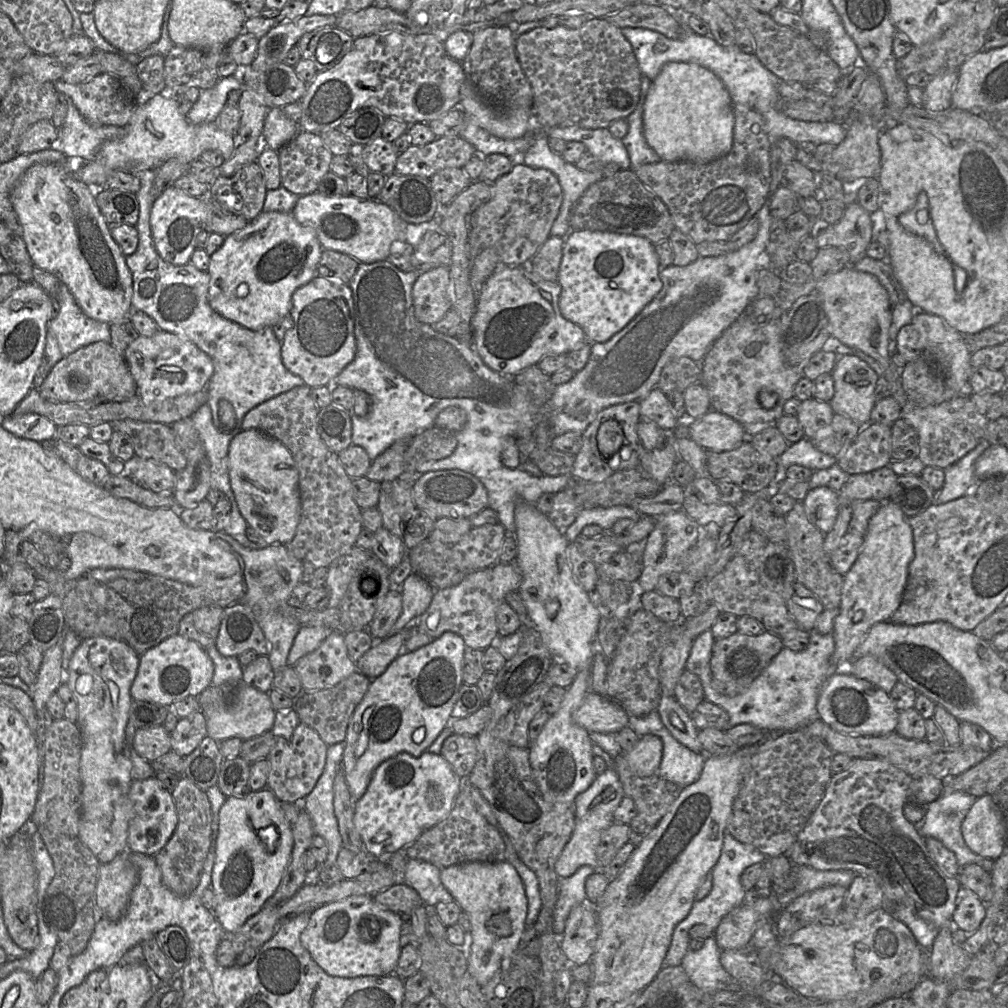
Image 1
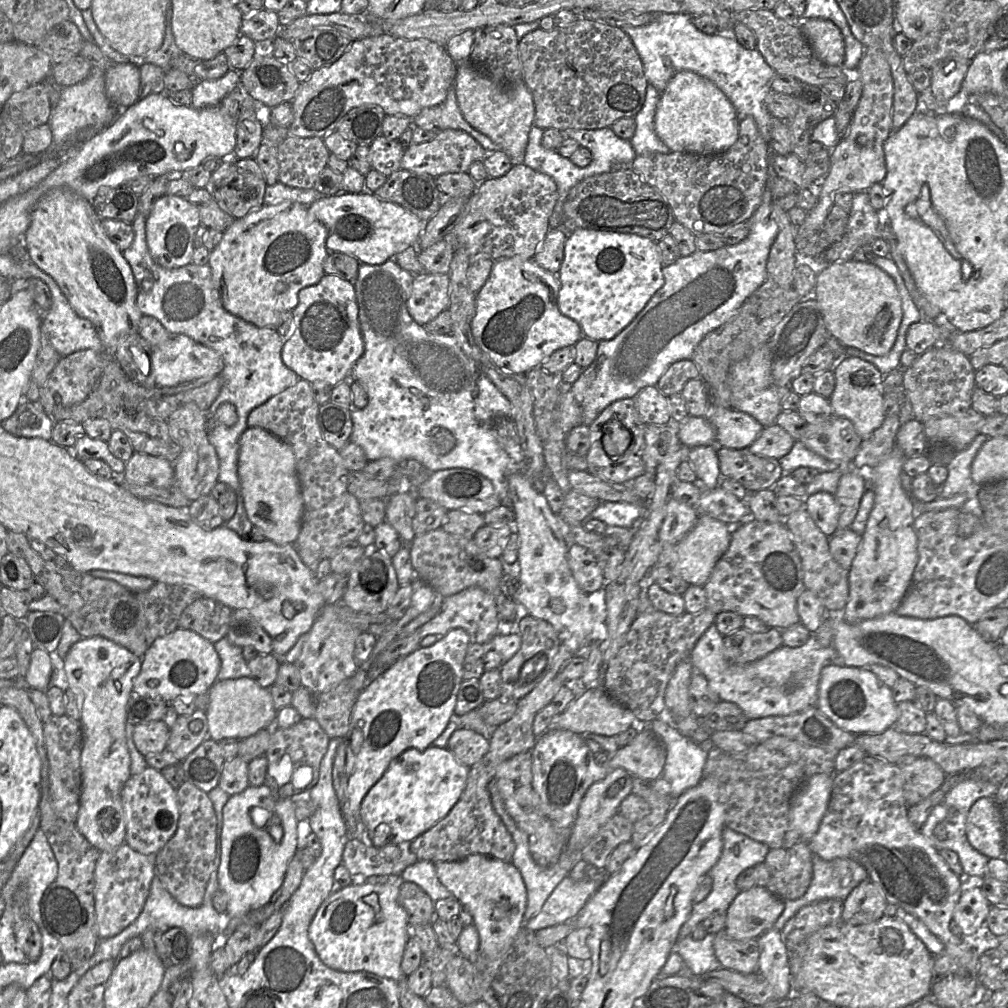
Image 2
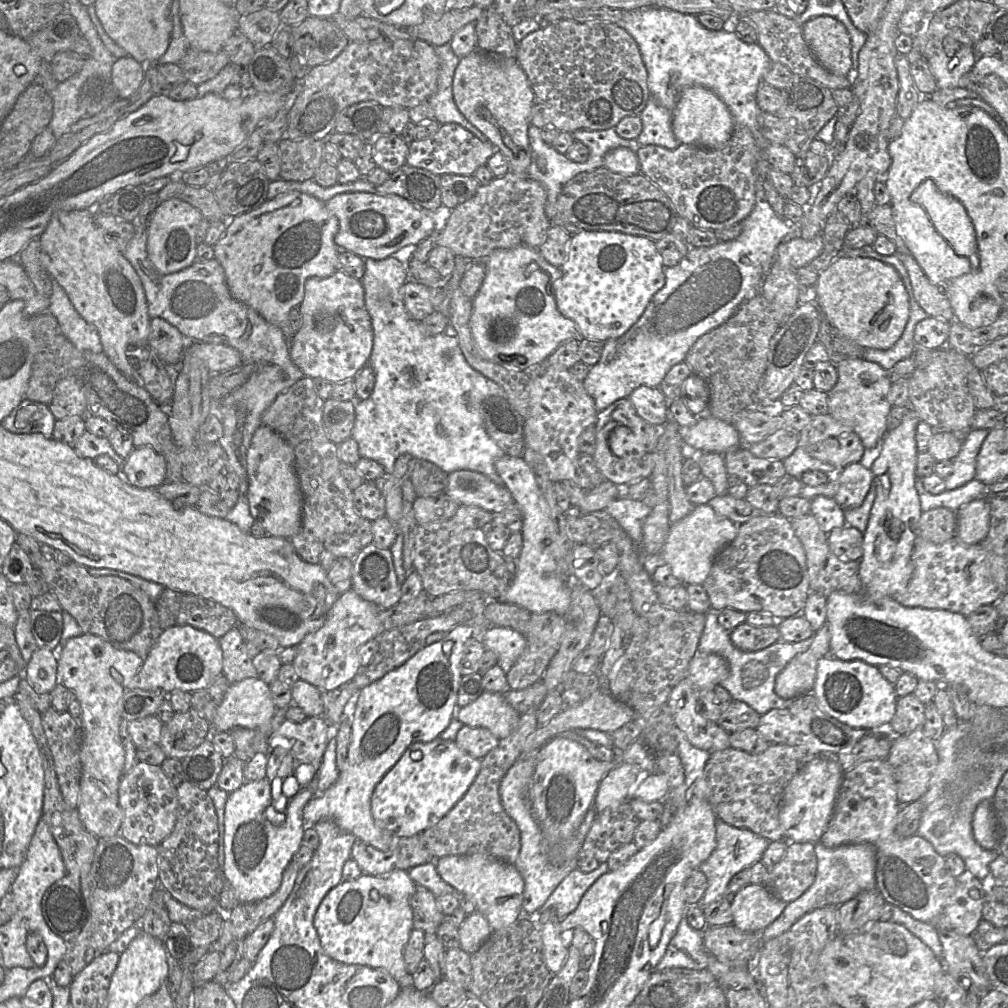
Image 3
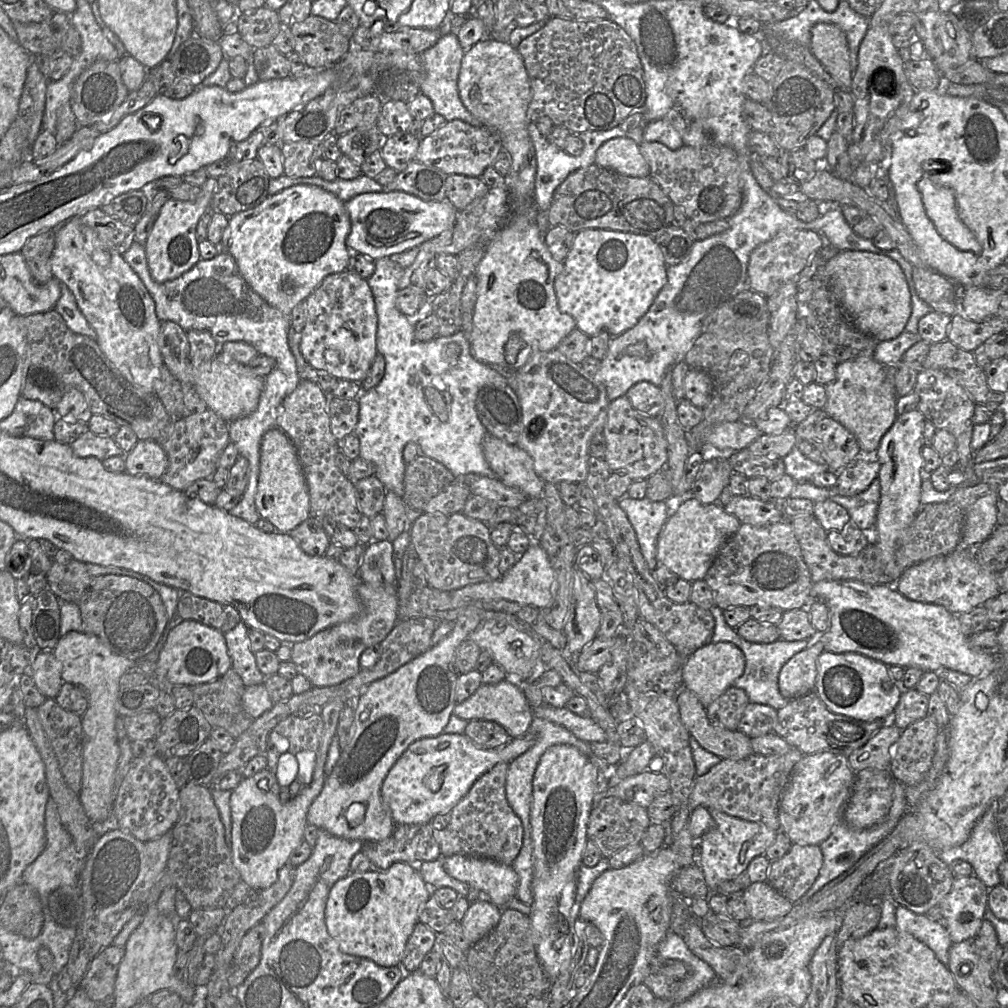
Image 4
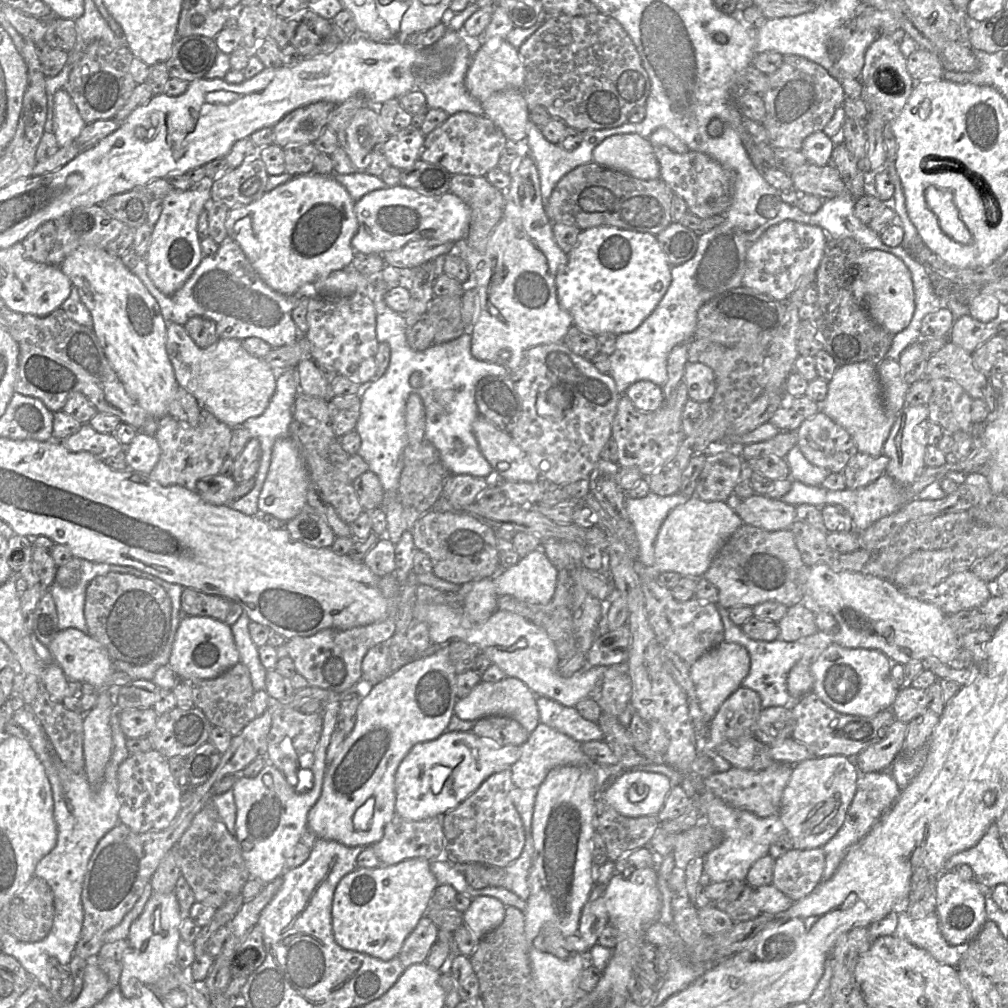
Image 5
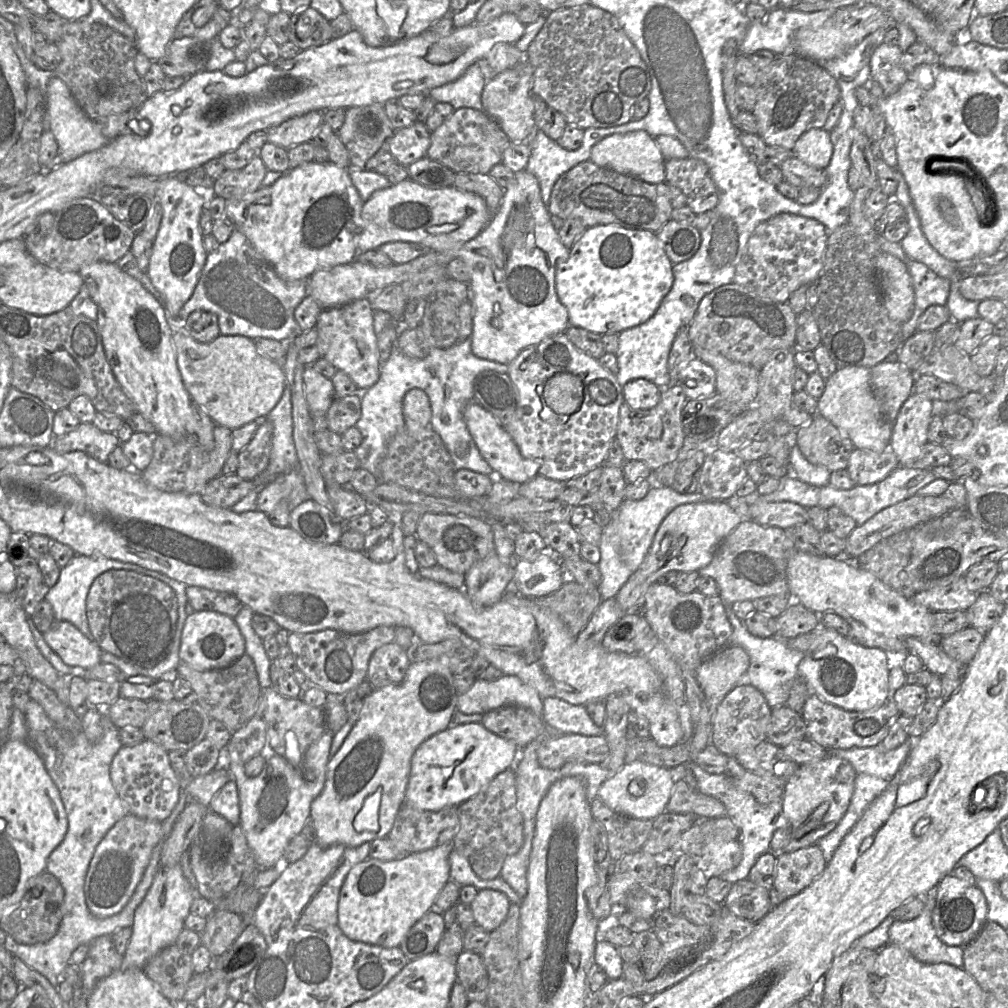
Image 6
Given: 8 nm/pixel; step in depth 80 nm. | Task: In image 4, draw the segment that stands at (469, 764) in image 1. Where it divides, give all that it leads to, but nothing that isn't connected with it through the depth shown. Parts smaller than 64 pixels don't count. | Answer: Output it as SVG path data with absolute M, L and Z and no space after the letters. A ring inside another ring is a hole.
M487 720L469 721L464 735L477 747L483 749L502 747L512 740L503 726Z

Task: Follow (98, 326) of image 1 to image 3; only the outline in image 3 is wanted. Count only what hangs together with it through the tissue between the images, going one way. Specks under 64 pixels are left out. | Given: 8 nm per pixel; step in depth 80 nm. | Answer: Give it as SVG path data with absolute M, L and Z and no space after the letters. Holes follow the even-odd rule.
M53 278L48 312L55 316L61 331L75 347L94 353L103 351L96 328L77 312L66 291Z

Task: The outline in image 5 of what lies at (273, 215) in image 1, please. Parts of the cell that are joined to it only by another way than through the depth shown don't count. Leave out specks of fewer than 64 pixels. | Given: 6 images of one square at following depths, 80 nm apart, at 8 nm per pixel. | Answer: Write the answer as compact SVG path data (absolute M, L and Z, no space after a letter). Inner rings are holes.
M312 172L307 175L293 176L292 180L266 192L259 200L229 210L225 225L228 232L228 239L234 240L239 244L257 274L268 286L284 295L296 295L309 289L309 287L317 280L328 276L334 271L345 269L351 265L354 257L354 248L351 245L351 240L356 234L359 226L354 206L355 202L352 200L347 190L336 181L332 175L322 175Z

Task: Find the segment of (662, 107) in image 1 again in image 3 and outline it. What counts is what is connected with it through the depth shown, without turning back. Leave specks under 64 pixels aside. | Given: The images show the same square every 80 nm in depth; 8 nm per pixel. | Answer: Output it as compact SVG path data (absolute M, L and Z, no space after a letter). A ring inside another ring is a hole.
M691 86L684 89L672 111L672 130L681 144L719 149L728 143L735 127L726 104L713 91L703 86Z

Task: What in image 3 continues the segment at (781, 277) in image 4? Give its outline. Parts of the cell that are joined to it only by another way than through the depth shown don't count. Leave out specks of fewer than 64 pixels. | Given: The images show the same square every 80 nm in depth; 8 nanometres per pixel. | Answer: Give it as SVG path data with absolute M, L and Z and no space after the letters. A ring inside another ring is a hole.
M822 234L811 240L804 240L801 236L782 241L776 249L776 259L783 267L797 270L807 266L819 256L824 247Z

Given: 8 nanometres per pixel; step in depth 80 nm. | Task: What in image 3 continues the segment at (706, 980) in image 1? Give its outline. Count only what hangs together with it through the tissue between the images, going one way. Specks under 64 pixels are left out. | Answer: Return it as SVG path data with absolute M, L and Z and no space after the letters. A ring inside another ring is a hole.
M684 915L671 942L679 950L688 954L700 968L707 968L709 952L704 945L704 931L693 929Z

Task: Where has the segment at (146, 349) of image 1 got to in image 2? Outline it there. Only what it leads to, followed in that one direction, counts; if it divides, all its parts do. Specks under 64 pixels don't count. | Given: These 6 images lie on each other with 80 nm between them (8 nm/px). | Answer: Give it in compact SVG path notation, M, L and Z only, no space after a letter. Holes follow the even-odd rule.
M184 334L171 335L164 343L151 347L150 373L154 378L154 387L174 387L201 378L210 381L221 373L223 367L223 359L219 353Z

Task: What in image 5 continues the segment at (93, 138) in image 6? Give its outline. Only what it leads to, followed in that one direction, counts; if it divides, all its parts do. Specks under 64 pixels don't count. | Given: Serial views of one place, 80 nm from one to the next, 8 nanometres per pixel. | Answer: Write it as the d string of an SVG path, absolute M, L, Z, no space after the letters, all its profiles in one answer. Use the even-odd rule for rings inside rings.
M58 90L54 94L54 135L59 147L72 143L86 126L69 93Z

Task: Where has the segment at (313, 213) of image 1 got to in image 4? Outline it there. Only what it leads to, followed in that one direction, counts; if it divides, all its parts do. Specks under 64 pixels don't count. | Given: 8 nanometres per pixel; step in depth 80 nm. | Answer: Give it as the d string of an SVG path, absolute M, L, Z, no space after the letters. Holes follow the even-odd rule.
M401 191L363 193L345 202L345 208L351 221L346 239L348 249L372 260L418 247L452 228L457 216L457 210L446 199L427 202Z

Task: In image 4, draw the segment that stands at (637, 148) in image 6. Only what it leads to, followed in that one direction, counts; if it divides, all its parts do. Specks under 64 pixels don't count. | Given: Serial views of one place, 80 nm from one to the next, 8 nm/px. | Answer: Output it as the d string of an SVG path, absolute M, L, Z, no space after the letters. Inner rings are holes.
M617 137L603 143L596 152L595 163L632 177L648 177L650 173L639 144L628 137Z

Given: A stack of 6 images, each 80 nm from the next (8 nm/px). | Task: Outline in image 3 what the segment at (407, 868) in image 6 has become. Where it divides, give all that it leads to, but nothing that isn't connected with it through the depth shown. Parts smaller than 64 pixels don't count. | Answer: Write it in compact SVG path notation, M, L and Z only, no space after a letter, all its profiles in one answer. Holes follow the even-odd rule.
M400 869L376 876L362 874L355 880L340 882L323 898L314 917L314 926L324 952L344 964L384 969L399 983L401 989L413 987L413 974L408 973L405 967L404 949L414 929L410 900L416 887L408 871Z

